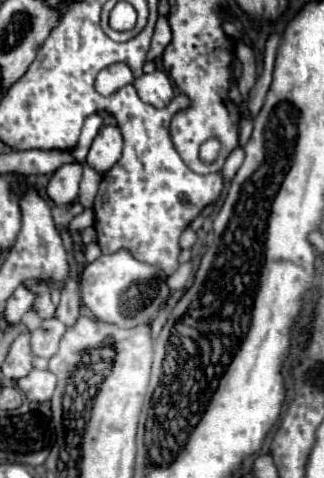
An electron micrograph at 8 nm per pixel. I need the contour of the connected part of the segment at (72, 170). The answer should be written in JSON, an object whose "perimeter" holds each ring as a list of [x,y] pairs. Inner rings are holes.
{"perimeter":[[[80,163],[62,165],[48,183],[48,197],[56,205],[72,205],[78,199],[78,185],[82,179]]]}

